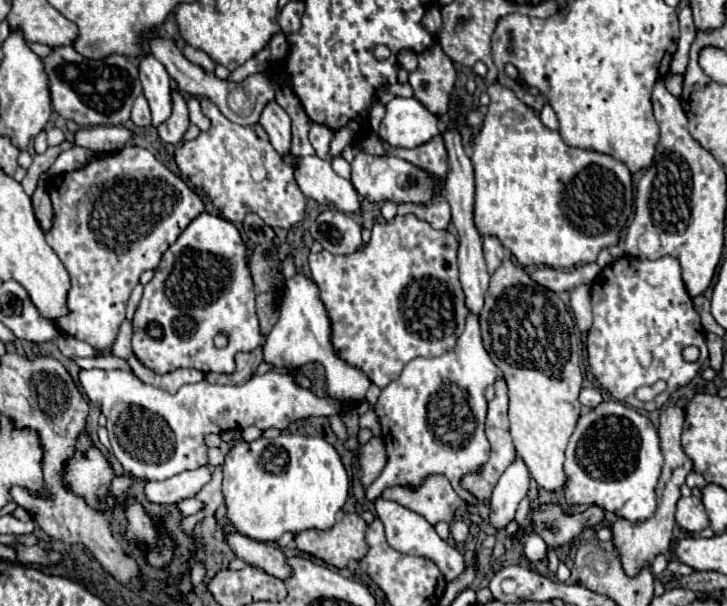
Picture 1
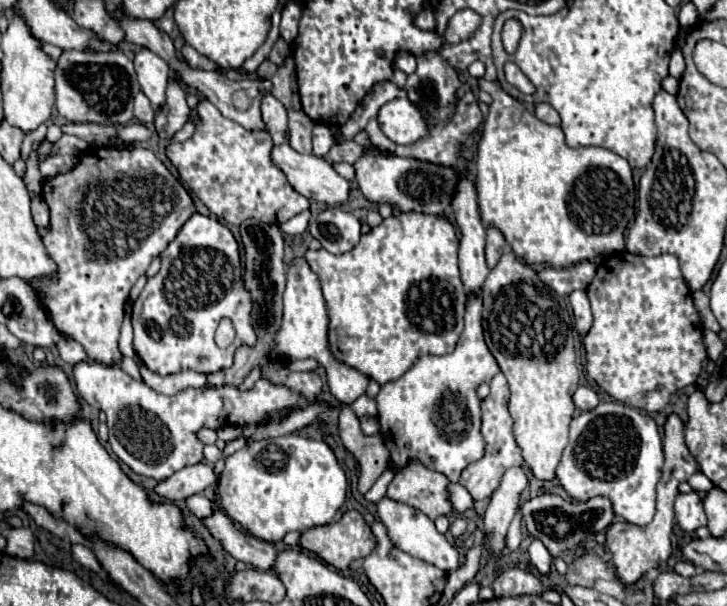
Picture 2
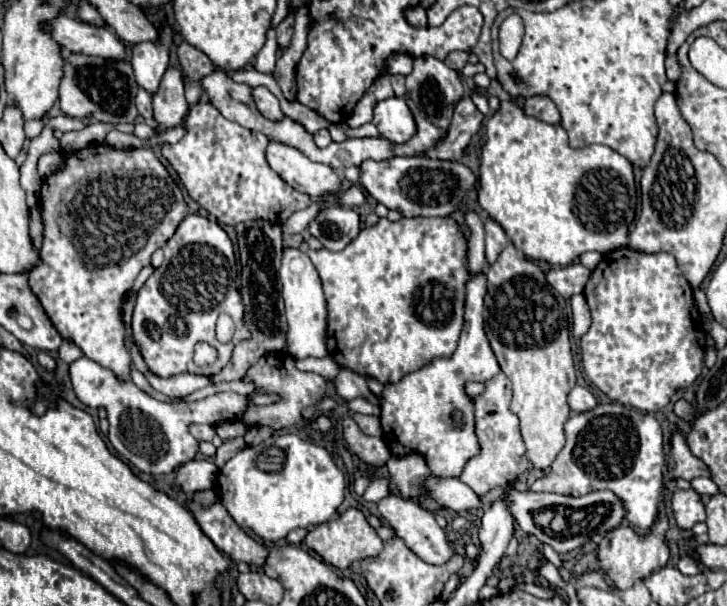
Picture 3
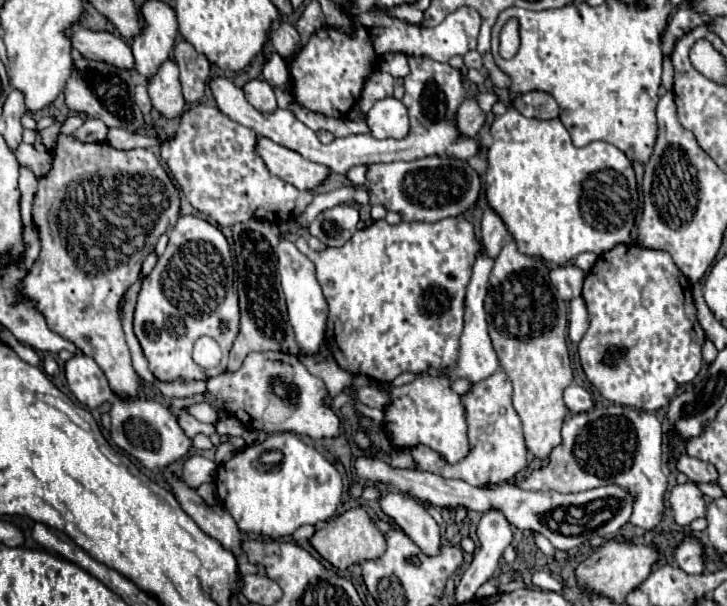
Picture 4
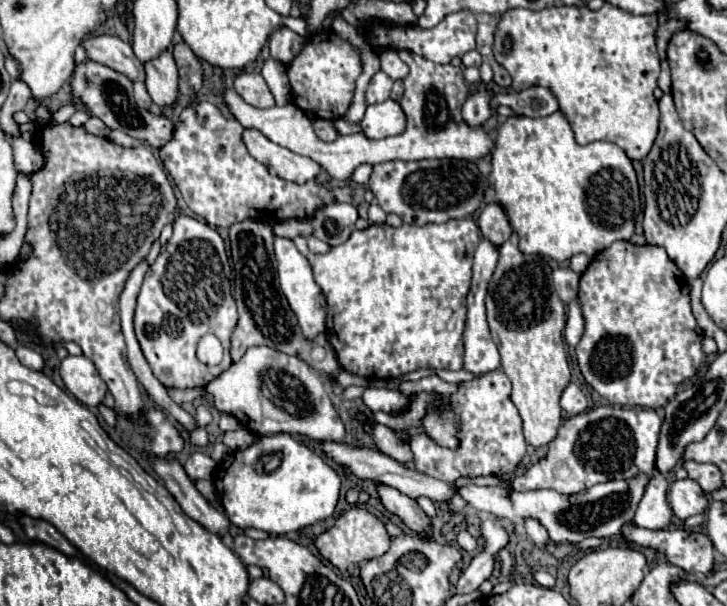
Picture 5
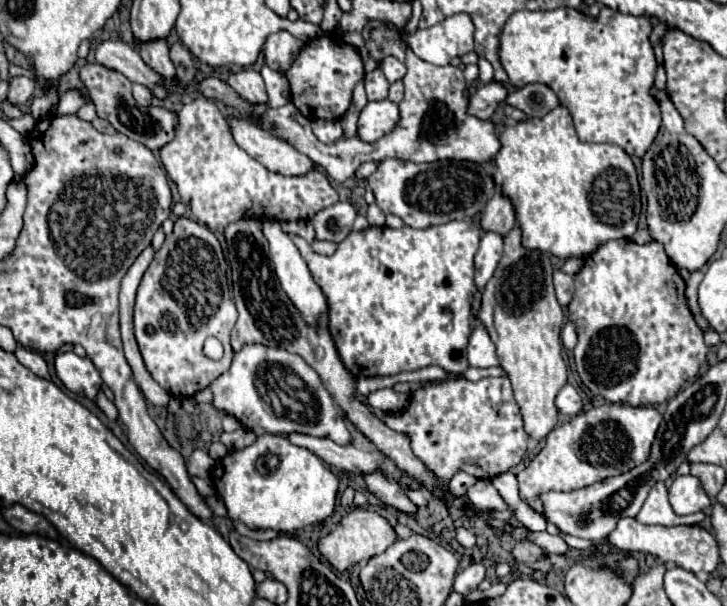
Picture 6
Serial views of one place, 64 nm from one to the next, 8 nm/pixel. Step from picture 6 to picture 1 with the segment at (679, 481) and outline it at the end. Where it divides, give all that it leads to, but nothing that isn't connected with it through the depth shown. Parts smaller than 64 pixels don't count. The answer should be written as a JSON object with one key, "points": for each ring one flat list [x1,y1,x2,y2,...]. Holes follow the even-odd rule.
{"points":[[688,496,688,498,678,500,676,522,680,524,680,528,684,528,690,534,698,534,704,528,708,528,708,524,710,524,704,504,698,496]]}

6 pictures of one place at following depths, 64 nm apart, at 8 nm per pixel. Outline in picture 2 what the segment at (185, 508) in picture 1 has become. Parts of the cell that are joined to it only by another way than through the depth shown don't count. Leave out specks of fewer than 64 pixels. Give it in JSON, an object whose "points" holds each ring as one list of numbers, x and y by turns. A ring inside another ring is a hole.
{"points":[[194,494,194,496,190,496,190,498,186,500,186,506,188,506,188,510,190,510,192,514,196,514,198,518,204,518,204,516,208,516,208,514,212,512,212,502,210,502,204,494]]}

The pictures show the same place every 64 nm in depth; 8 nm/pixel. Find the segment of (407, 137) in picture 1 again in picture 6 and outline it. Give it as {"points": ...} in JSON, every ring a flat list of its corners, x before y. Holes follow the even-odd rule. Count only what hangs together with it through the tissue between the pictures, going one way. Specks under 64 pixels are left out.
{"points":[[378,100,378,102,368,102,358,118,358,138,370,142,376,142,390,130,400,120,398,106,390,100]]}

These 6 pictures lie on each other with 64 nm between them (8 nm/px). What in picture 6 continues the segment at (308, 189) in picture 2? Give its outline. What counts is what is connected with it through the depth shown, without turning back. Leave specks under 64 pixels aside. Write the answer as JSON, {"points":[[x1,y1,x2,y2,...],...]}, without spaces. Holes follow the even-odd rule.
{"points":[[232,116,228,118,228,126,236,144,244,148,252,158,262,162,268,170,286,176,302,176,312,168,312,162,306,154,298,152,284,140,278,140,258,124]]}

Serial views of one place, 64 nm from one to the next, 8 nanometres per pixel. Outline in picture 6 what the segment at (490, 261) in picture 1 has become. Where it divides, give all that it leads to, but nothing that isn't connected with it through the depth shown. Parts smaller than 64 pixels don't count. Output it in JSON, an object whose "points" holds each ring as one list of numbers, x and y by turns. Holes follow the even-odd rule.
{"points":[[496,192,484,208,482,228,504,236,510,232,510,228,514,228,514,224,516,224,516,214,512,200,508,196,502,196,502,192]]}

